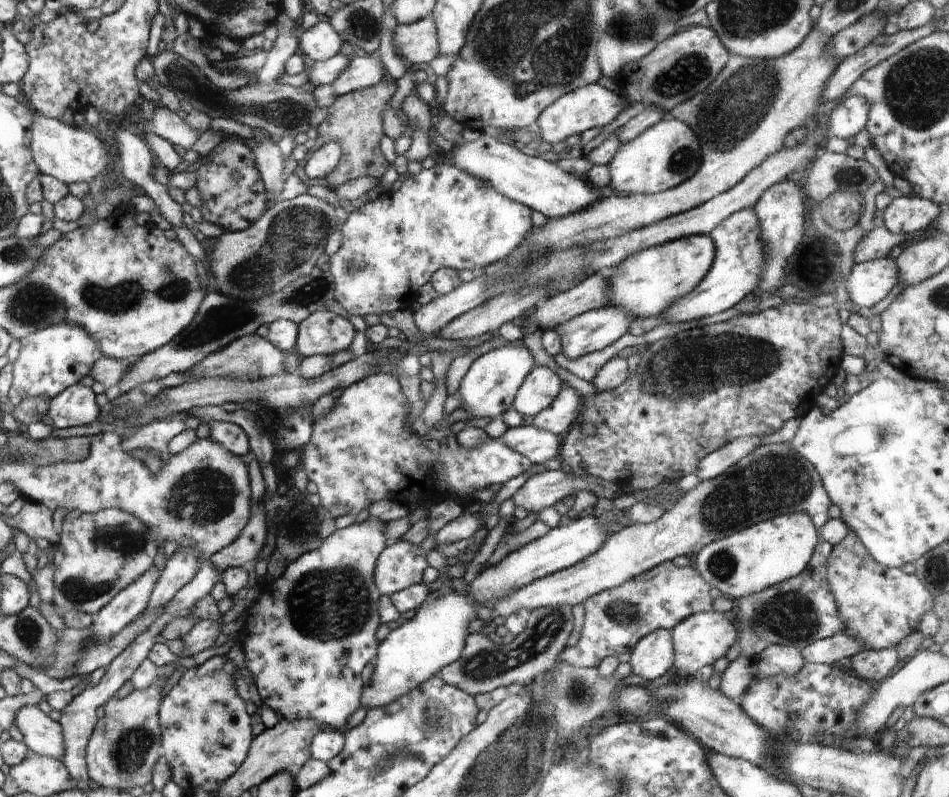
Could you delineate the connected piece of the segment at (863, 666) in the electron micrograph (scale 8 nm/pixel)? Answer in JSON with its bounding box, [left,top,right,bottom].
[849,647,900,684]

